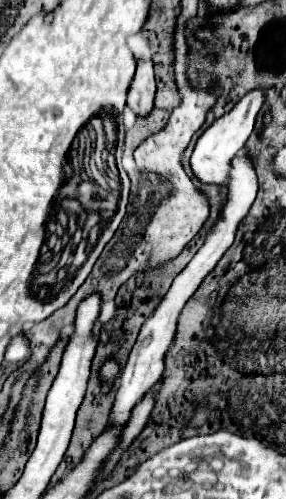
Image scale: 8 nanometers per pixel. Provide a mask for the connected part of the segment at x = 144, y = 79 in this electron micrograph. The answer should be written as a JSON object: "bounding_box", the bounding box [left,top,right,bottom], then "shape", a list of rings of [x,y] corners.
{"bounding_box":[127,60,155,118],"shape":[[[137,60],[137,72],[133,78],[133,86],[129,88],[127,106],[139,116],[147,118],[153,110],[155,102],[155,76],[153,76],[153,62]]]}

